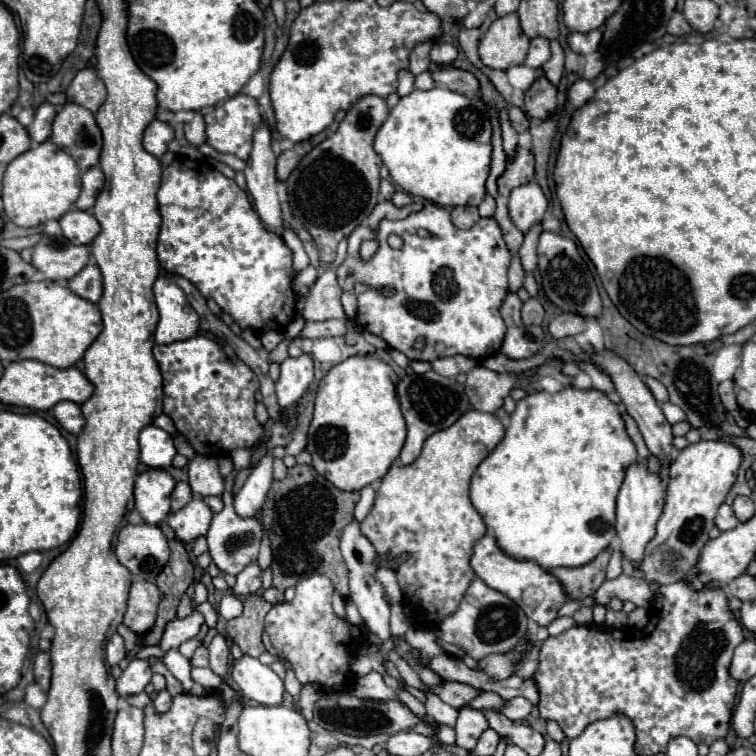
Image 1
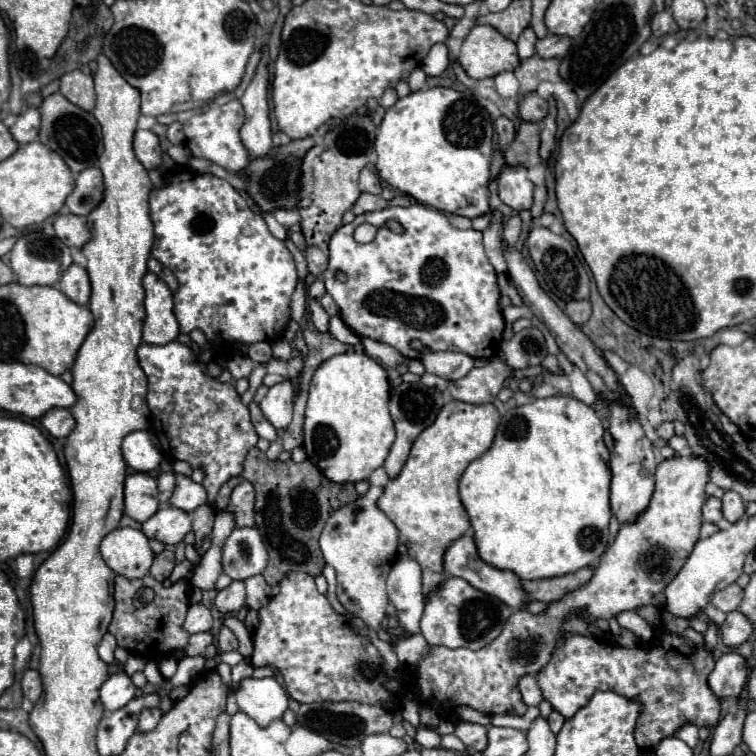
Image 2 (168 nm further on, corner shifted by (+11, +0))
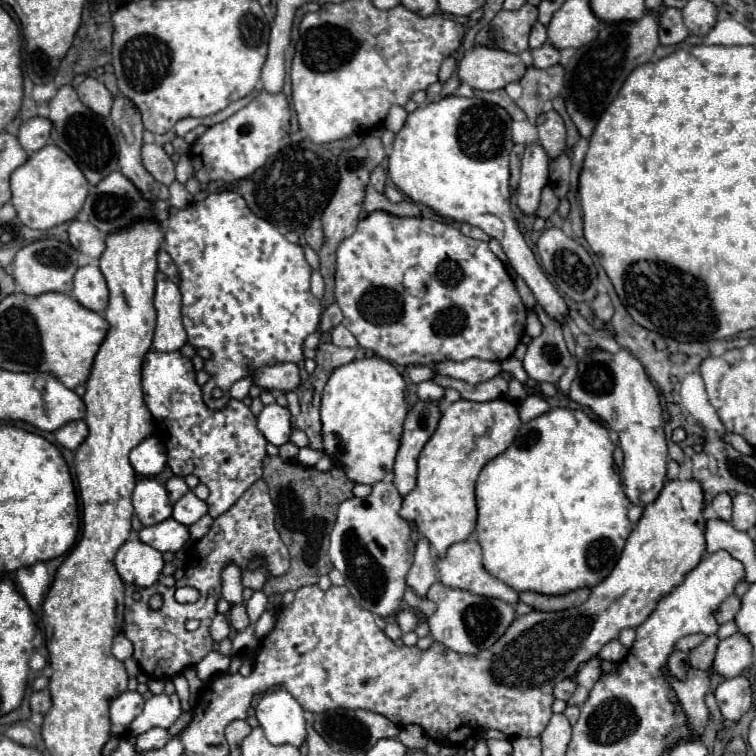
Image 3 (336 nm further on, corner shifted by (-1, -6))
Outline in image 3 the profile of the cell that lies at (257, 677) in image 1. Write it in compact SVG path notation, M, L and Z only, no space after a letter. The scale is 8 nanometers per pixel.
M284 689L264 693L256 705L256 717L268 741L274 745L292 743L300 747L306 739L304 709Z

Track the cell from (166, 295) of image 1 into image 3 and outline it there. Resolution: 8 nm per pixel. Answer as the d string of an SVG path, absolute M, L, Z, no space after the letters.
M164 273L156 275L154 307L158 311L158 319L152 347L156 351L182 349L188 341L188 335L182 325L182 295L178 291L178 285L172 283Z

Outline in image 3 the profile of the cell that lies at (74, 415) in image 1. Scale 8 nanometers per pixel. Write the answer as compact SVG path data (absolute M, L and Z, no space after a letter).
M76 419L76 421L70 421L70 423L66 423L64 427L60 427L60 429L56 431L56 441L58 441L62 447L74 451L74 449L84 441L86 435L88 435L86 423L84 423L82 419Z

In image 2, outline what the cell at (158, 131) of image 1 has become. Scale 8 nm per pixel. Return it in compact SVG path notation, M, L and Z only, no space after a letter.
M136 131L134 135L134 153L138 161L150 171L160 169L162 165L162 153L158 147L158 137L152 131Z

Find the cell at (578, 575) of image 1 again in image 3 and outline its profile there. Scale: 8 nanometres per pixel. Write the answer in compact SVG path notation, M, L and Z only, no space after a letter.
M580 587L580 589L564 593L564 595L542 595L542 593L524 591L524 593L520 593L520 601L528 603L530 607L534 607L538 611L564 611L564 609L570 609L572 605L584 603L588 599L588 595L590 595L588 587Z

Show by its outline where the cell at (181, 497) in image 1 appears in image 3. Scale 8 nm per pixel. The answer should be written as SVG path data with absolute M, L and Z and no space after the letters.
M172 477L168 483L166 483L166 489L168 489L168 497L172 503L176 503L186 491L188 491L188 485L182 477Z

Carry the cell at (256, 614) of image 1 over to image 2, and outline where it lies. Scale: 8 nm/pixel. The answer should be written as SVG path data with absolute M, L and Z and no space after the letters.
M222 627L222 631L220 631L218 649L220 651L234 651L234 649L238 649L238 639L236 639L236 635L228 627Z

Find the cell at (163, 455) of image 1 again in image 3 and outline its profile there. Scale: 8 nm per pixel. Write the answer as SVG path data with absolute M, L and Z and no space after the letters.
M148 437L130 451L130 463L138 475L154 477L166 467L166 447L160 439Z

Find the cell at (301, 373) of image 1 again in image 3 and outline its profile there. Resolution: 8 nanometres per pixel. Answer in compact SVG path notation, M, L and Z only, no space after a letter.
M280 405L264 407L262 413L258 415L258 429L268 439L268 443L280 447L280 445L288 443L288 439L290 439L290 433L292 433L290 417L292 415L290 415L288 407L280 407Z

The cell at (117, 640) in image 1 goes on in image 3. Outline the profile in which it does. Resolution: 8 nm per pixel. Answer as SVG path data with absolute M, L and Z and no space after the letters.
M120 633L120 635L116 635L114 637L114 645L112 645L112 653L114 653L114 657L116 659L120 659L120 661L126 661L128 657L132 657L132 643Z

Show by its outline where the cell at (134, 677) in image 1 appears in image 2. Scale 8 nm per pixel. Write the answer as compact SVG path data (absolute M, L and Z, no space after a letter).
M126 673L110 675L108 681L100 687L100 701L106 711L116 711L134 697L134 691L136 687Z

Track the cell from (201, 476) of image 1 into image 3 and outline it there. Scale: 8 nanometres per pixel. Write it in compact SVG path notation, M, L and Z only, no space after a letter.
M188 491L176 505L174 505L174 519L180 521L182 525L192 525L196 523L200 517L204 517L208 513L208 505L206 501L198 499L194 495L194 491Z

